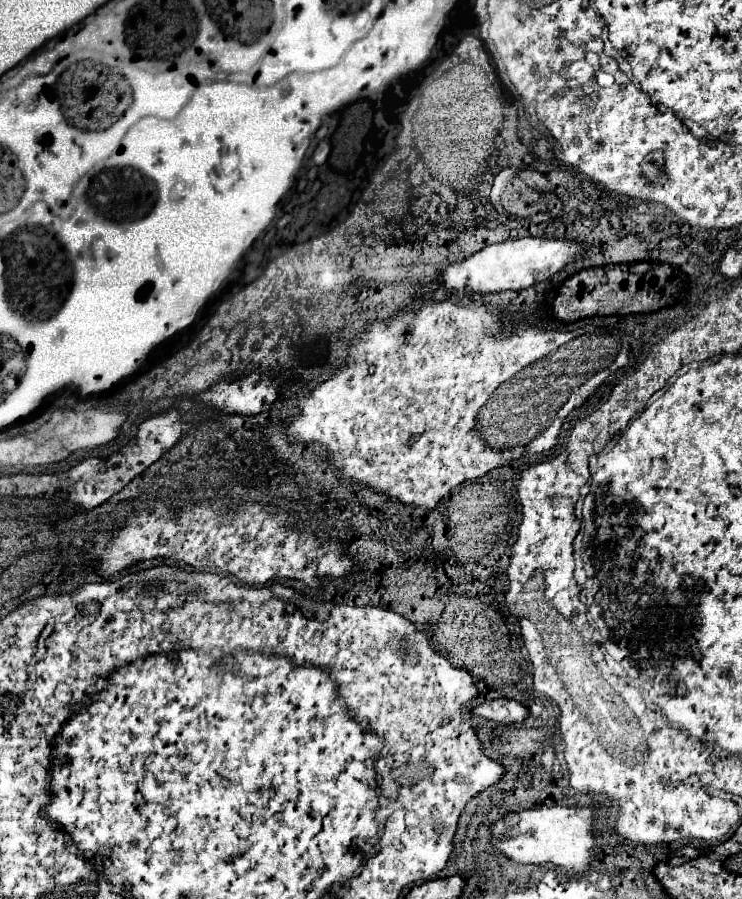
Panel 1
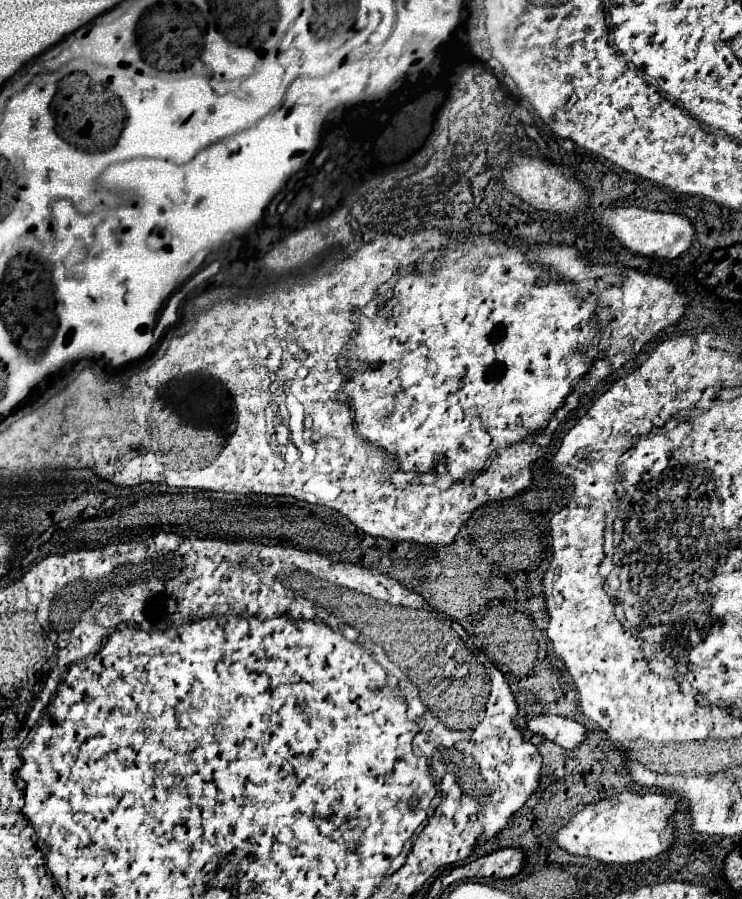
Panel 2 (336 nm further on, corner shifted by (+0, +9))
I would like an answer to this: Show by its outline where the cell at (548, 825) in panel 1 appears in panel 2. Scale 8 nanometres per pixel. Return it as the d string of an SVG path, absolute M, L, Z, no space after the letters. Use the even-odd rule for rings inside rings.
M617 793L597 803L585 805L571 817L567 825L553 833L553 841L559 849L571 855L591 857L601 863L645 861L671 847L673 829L669 825L669 815L675 811L675 803L675 799L657 793Z

